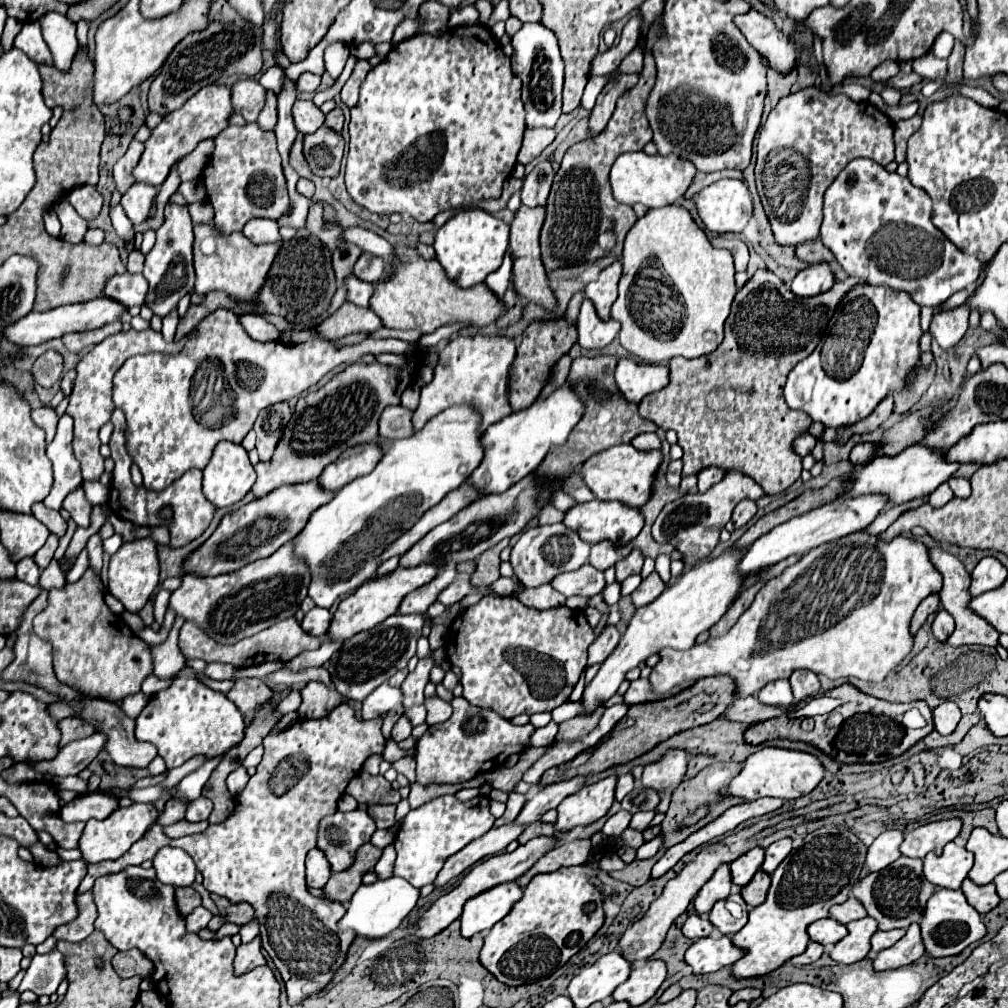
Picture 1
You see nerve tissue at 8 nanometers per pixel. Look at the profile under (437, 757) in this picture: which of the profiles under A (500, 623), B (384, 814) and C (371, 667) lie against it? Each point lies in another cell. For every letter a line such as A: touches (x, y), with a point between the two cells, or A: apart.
A: touches (484, 708)
B: apart
C: apart

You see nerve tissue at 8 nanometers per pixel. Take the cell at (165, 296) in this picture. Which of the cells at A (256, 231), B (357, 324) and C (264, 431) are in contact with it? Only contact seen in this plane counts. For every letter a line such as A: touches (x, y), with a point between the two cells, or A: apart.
A: apart
B: apart
C: apart

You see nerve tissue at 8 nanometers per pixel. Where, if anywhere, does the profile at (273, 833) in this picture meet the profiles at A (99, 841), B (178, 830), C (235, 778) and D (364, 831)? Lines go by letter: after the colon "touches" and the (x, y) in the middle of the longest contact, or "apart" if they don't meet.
A: touches (124, 852)
B: touches (182, 836)
C: touches (243, 787)
D: touches (317, 827)

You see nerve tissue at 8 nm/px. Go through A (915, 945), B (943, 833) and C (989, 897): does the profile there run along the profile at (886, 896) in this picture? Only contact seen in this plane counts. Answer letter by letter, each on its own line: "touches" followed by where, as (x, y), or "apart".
A: touches (911, 924)
B: touches (912, 857)
C: apart

